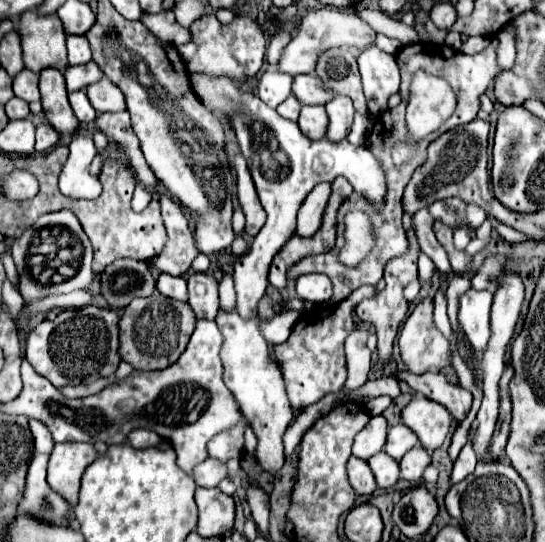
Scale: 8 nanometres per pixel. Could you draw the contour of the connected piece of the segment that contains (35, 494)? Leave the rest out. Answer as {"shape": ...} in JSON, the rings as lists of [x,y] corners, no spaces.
{"shape":[[[49,454],[33,456],[33,460],[29,464],[29,472],[27,472],[25,498],[19,504],[19,512],[29,512],[29,514],[49,520],[53,524],[69,526],[69,520],[67,520],[69,504],[65,502],[65,498],[61,498],[57,492],[53,492],[45,480],[47,460],[49,460]]]}

